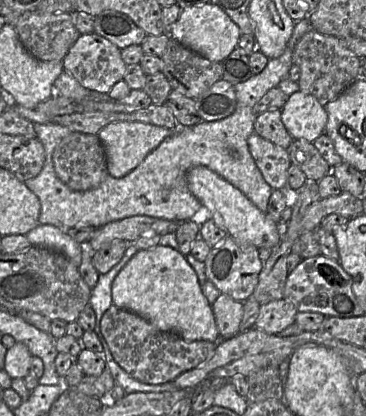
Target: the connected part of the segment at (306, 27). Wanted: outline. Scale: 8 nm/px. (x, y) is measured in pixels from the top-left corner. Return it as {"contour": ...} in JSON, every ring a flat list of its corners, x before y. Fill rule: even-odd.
{"contour":[[308,18,295,21,292,36,283,54,278,58,269,59,268,64,259,74,254,75,247,81,234,84,237,105,235,111,230,116,214,122,202,121,189,127,178,126,178,129,173,129,175,132,171,136,167,137,129,174,121,178,107,176,95,189,74,191,61,182,55,172,53,164,54,149,62,139,71,134,72,131,67,127,53,123,34,124,36,137,44,147,45,162,41,172,36,177,24,183,39,199,41,206,39,224,53,225,60,229,72,227,100,228,107,223,133,216,149,216,178,222,187,220,198,222,198,218,204,216,204,208,200,201,191,193,187,182,187,172,196,166,204,166,218,174,240,190,260,211,266,214,268,201,273,189,264,180,248,150,248,138,254,132,254,122,257,116,254,111,254,106,271,88,278,86,281,80,287,79,293,62,292,57,295,45,310,29,311,24]]}

